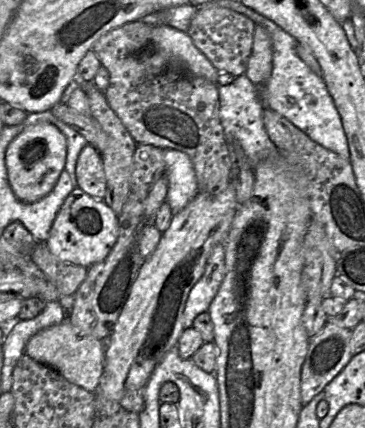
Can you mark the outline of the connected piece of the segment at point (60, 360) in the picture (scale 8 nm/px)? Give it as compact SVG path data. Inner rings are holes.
M69 320L45 328L33 335L25 346L25 354L47 365L69 382L95 393L104 370L106 341L84 335Z

